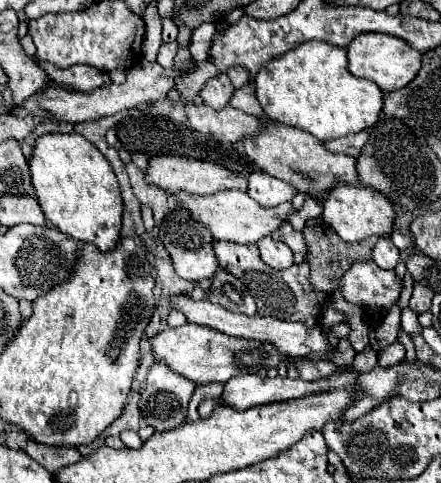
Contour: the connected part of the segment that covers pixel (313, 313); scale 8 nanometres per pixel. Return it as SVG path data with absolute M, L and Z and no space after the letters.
M214 242L214 252L218 256L218 262L222 268L226 268L230 274L234 274L240 282L246 284L248 292L254 296L258 314L260 316L272 316L286 322L302 322L304 326L316 326L320 320L320 314L326 308L328 294L318 292L310 282L310 266L306 266L306 260L302 264L292 264L286 270L274 270L266 266L260 260L258 246L256 244L234 244L234 242Z

